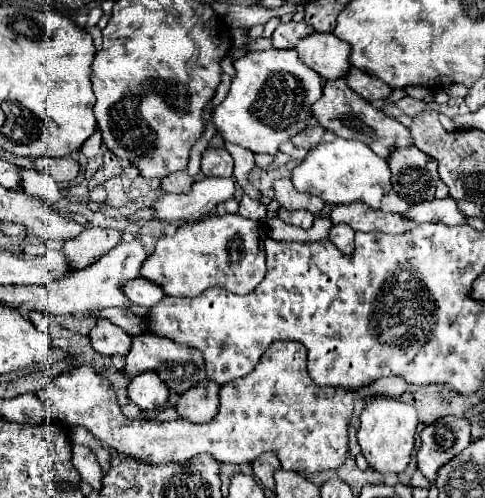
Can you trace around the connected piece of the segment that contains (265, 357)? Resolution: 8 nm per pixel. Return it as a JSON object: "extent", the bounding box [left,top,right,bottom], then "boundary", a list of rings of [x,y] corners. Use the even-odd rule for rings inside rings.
{"extent":[43,340,412,474],"boundary":[[[278,340],[274,342],[260,358],[258,366],[232,382],[222,384],[220,390],[220,410],[208,424],[190,424],[184,418],[178,418],[174,422],[158,422],[158,420],[128,420],[116,398],[112,386],[94,372],[94,368],[80,366],[72,368],[66,374],[60,374],[44,388],[43,411],[44,416],[52,416],[52,420],[62,422],[66,426],[82,426],[88,432],[94,434],[96,440],[100,440],[104,446],[114,448],[116,452],[124,456],[132,456],[140,462],[148,464],[168,464],[168,462],[186,462],[196,454],[210,454],[218,462],[230,462],[230,464],[250,464],[264,452],[274,452],[278,460],[282,462],[284,470],[300,472],[300,474],[316,474],[324,470],[336,470],[346,462],[348,452],[348,428],[352,418],[352,404],[354,400],[364,400],[372,396],[390,396],[398,398],[404,392],[410,392],[412,386],[406,386],[402,378],[380,378],[368,386],[362,386],[358,390],[344,390],[334,386],[318,386],[312,382],[306,370],[306,348],[300,342],[286,342]]]}

